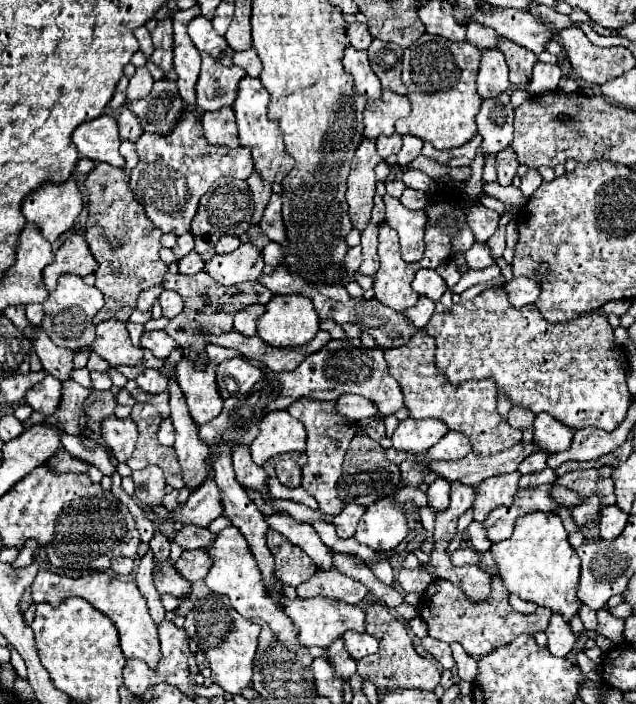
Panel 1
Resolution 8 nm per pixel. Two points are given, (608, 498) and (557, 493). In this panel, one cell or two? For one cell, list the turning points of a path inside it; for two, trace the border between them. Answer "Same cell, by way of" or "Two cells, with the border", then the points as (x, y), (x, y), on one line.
Two cells, with the border (555, 484), (563, 485), (568, 489), (573, 489), (574, 491), (576, 491), (576, 493), (581, 494), (581, 498), (585, 498)

